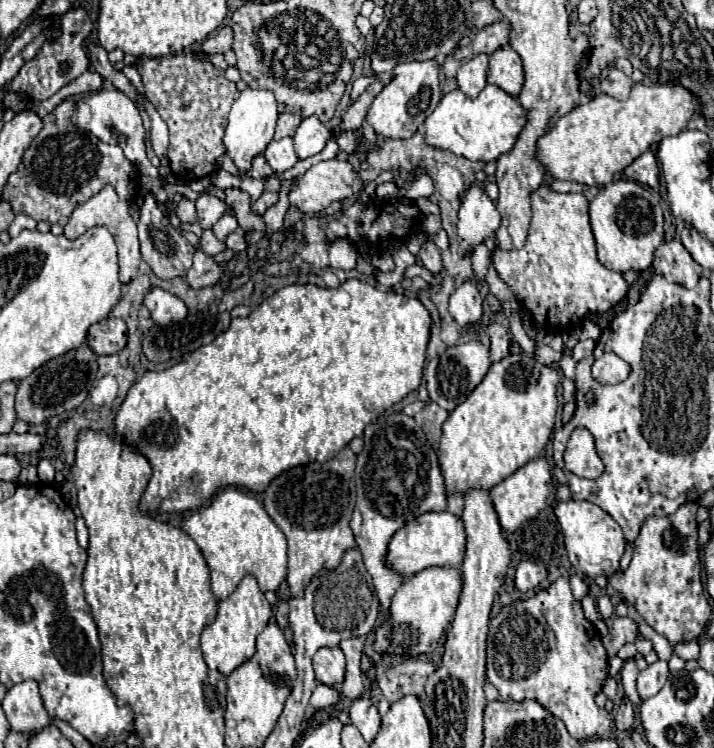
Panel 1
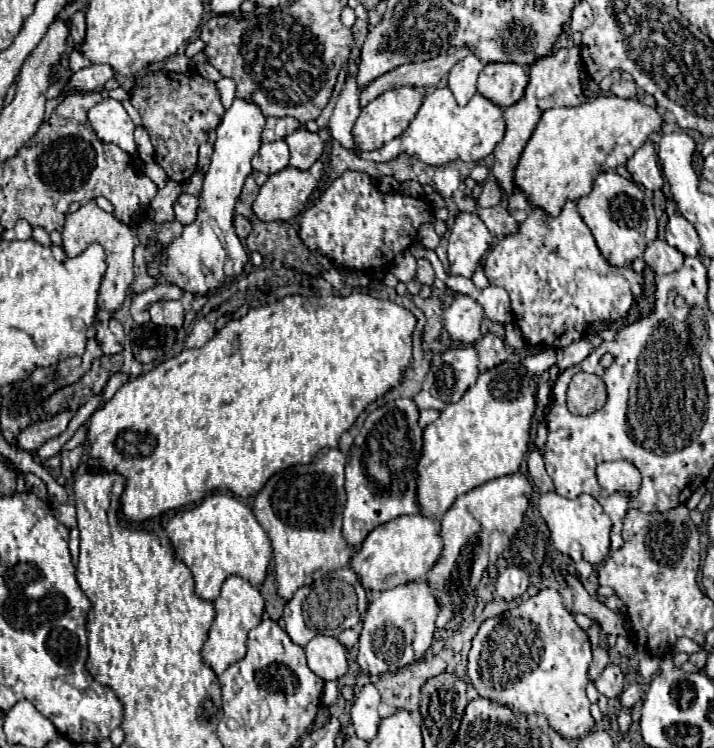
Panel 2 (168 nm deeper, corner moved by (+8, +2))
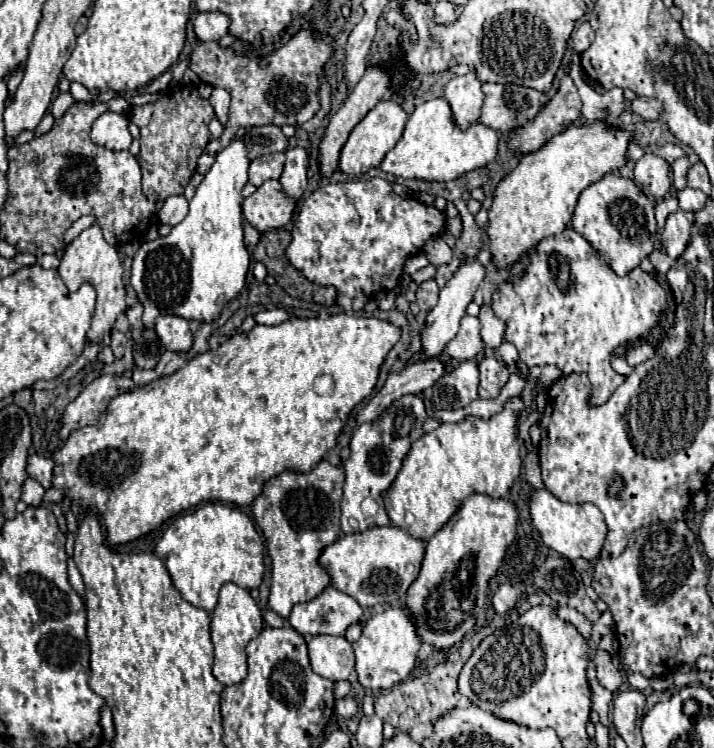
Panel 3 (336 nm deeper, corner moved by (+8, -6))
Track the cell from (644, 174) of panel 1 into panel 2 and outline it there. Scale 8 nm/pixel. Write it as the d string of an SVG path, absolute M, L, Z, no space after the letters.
M646 141L626 163L628 173L632 175L632 179L646 187L646 189L660 189L664 185L664 177L662 177L662 169L656 157L656 149L652 145L652 141Z

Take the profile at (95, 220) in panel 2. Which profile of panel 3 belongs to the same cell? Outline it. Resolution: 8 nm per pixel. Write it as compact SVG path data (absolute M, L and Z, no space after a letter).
M92 225L88 229L84 229L64 251L62 263L58 267L58 273L64 281L64 285L70 291L76 291L80 285L90 283L96 289L96 313L92 317L92 325L90 331L86 333L86 339L90 343L102 343L104 335L112 329L112 325L116 323L118 315L126 311L126 303L124 303L124 283L122 283L122 261L120 261L120 251L118 247L112 247L104 241L102 237L102 229L98 225Z

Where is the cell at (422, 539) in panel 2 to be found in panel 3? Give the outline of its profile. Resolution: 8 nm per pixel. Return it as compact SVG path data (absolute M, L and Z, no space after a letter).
M386 525L338 537L320 553L318 563L330 575L330 583L338 591L354 597L360 607L374 607L404 603L406 589L418 577L422 559L424 541L414 539L412 535L408 535L408 531L400 527Z

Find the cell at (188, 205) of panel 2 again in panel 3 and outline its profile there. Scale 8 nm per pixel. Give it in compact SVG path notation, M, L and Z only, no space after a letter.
M172 195L164 201L162 209L158 211L158 219L160 223L168 223L168 225L176 225L180 223L188 213L188 201L184 195Z

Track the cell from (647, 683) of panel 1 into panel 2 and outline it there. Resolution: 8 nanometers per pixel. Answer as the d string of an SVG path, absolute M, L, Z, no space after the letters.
M630 683L628 689L622 691L622 695L620 695L620 701L624 707L632 707L640 699L642 699L642 687L638 683Z

